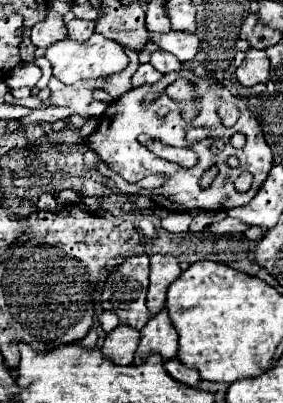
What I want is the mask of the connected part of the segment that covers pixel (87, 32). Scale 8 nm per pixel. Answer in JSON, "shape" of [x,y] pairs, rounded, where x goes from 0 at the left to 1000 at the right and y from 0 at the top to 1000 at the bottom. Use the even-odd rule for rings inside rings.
{"shape":[[[258,45],[251,55],[237,55],[244,94],[258,94],[258,99],[272,99],[272,104],[300,104],[300,99],[329,84],[329,69],[336,69],[336,60],[314,55],[314,50]]]}

